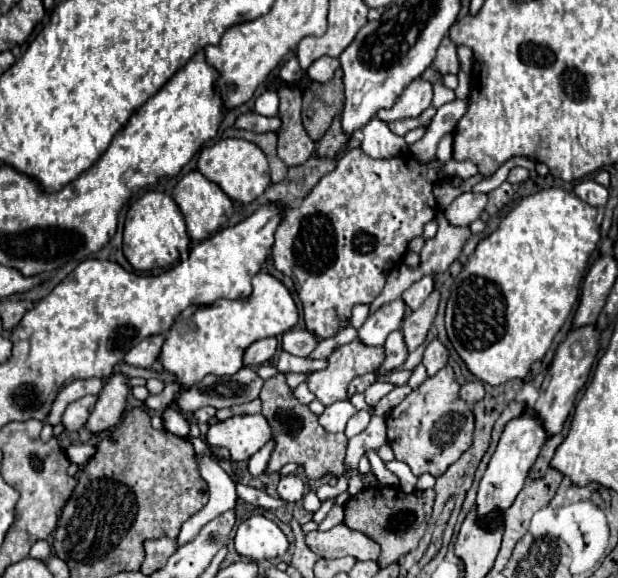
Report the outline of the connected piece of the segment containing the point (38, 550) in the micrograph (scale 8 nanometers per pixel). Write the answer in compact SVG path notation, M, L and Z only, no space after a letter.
M38 540L38 542L32 546L30 556L32 556L32 558L38 558L38 560L46 560L46 558L50 556L50 546L48 546L48 542L46 542L46 540Z

